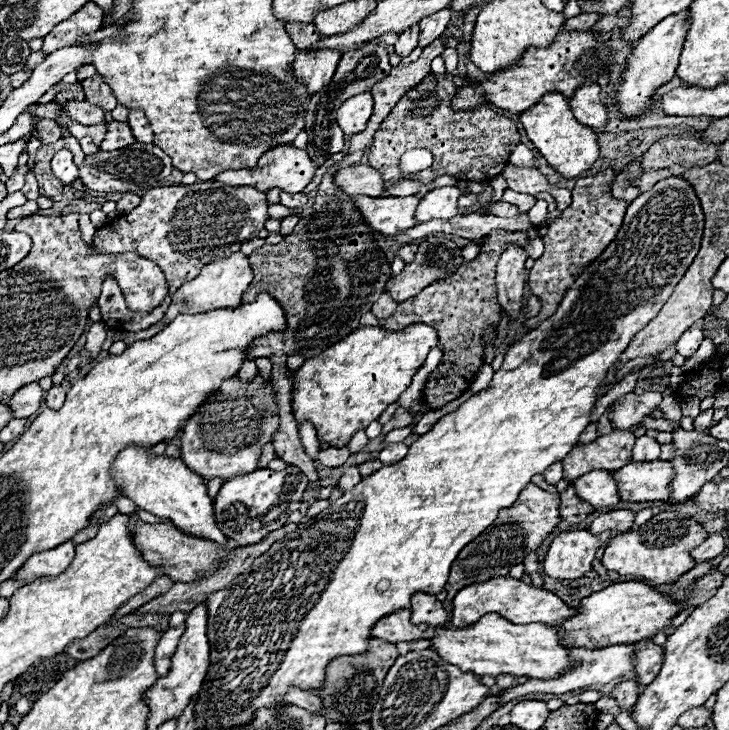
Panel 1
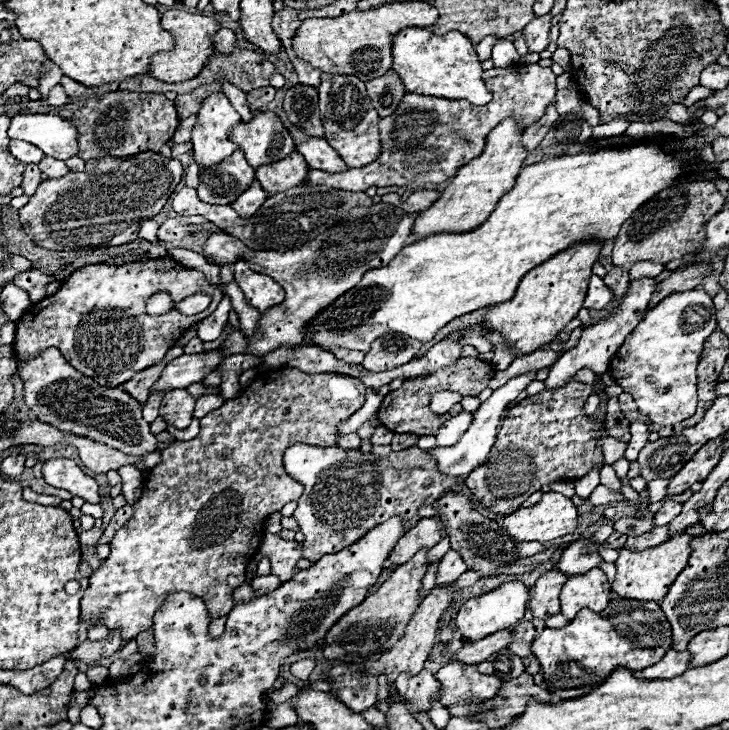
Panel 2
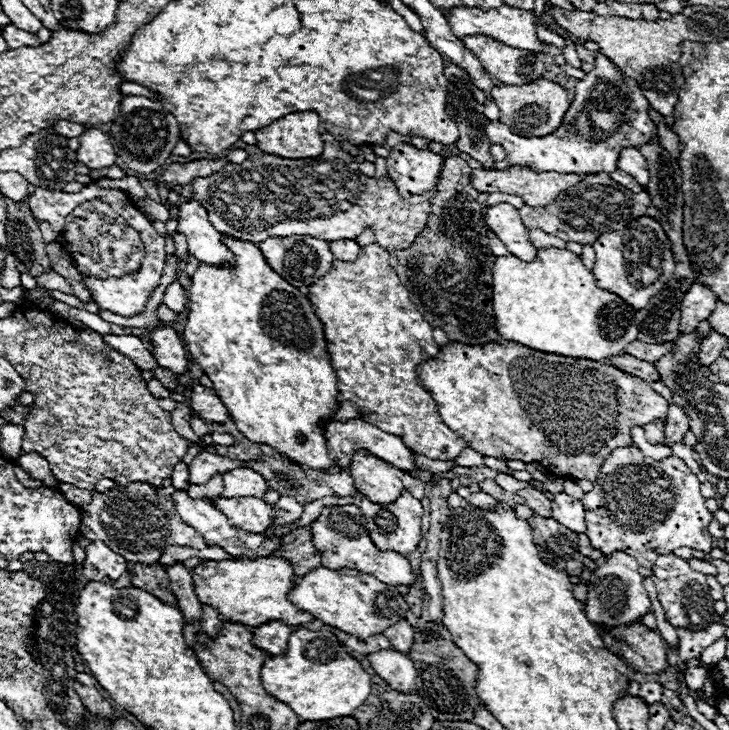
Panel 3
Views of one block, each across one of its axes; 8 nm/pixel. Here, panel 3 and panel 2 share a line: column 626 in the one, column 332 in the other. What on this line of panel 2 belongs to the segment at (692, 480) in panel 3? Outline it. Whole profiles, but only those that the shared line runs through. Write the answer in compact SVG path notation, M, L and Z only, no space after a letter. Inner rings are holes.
M294 444L284 452L284 468L304 486L294 518L306 536L302 556L310 562L318 562L326 554L336 554L352 546L368 530L392 516L400 516L406 530L414 528L422 518L418 516L418 508L434 504L444 490L458 484L458 478L442 474L430 452L418 446L378 456L362 450L342 450L338 446L318 448Z

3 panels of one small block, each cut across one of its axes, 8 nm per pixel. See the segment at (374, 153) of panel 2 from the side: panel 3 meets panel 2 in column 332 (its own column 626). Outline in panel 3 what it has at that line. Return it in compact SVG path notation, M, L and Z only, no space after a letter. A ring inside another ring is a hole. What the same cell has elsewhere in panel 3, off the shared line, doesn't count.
M596 54L596 68L590 74L586 74L582 80L578 80L576 92L570 102L570 110L566 110L566 118L562 120L562 126L558 126L558 130L554 130L552 134L542 136L542 138L524 138L524 136L510 132L508 126L504 126L500 120L492 122L488 118L482 118L482 128L484 128L488 142L500 144L504 148L510 166L528 166L536 172L554 170L558 174L614 172L618 168L616 164L624 148L638 148L642 144L652 142L658 136L658 126L650 120L648 106L650 102L642 94L640 86L630 76L622 74L622 70L618 70L618 66L614 66L604 54Z

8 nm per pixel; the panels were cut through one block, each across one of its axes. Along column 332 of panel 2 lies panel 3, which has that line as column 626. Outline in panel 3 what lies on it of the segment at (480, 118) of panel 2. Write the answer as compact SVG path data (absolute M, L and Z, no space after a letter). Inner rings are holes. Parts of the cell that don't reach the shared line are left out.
M614 170L614 172L610 172L610 178L612 178L614 182L618 182L618 184L626 186L626 188L632 190L632 192L642 190L642 186L638 186L638 184L634 182L634 178L630 178L630 174L626 174L626 172L622 172L622 170Z

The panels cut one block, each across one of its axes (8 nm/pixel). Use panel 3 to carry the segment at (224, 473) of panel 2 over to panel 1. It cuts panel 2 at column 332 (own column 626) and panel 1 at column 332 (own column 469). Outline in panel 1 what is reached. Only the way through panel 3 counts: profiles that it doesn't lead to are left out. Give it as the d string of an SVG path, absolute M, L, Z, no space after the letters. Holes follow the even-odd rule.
M410 324L398 332L388 332L382 326L360 326L296 370L294 418L298 422L310 420L318 436L332 442L334 448L346 446L356 430L366 428L390 404L398 402L412 376L426 362L428 352L436 346L438 334L430 324Z

